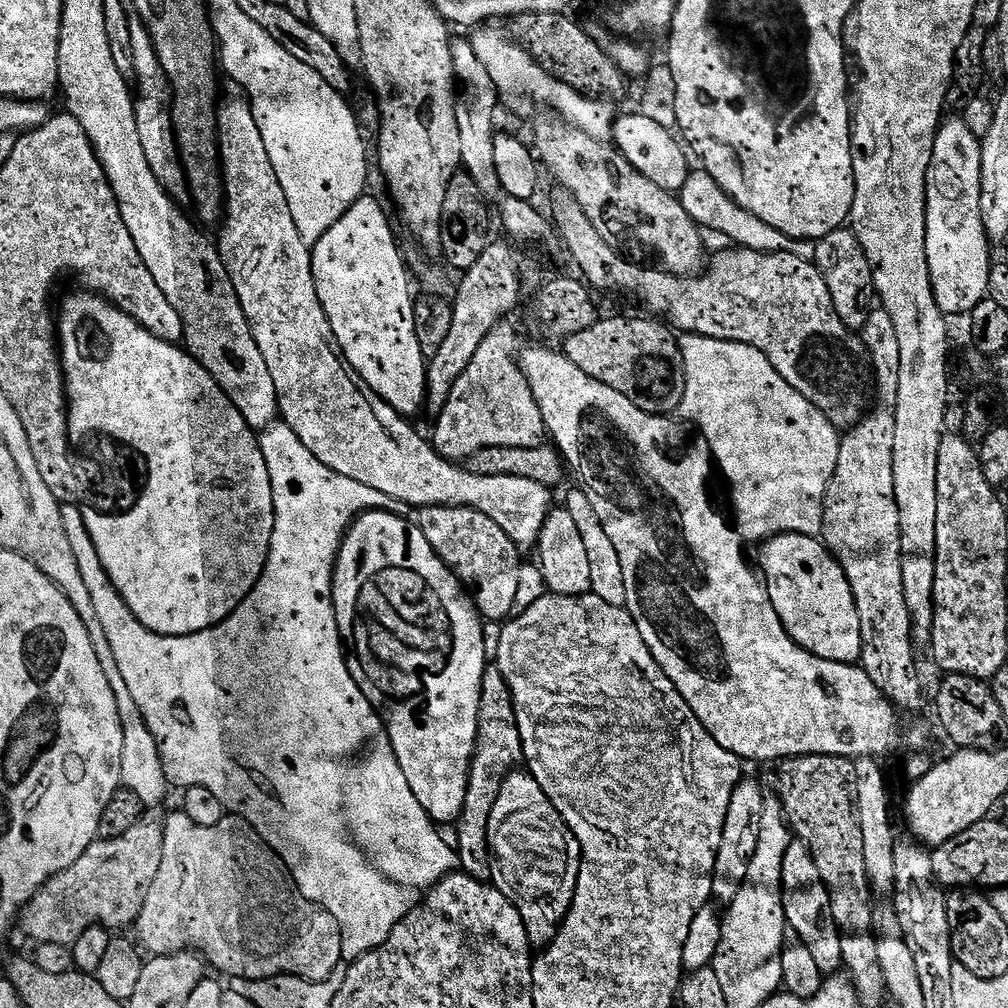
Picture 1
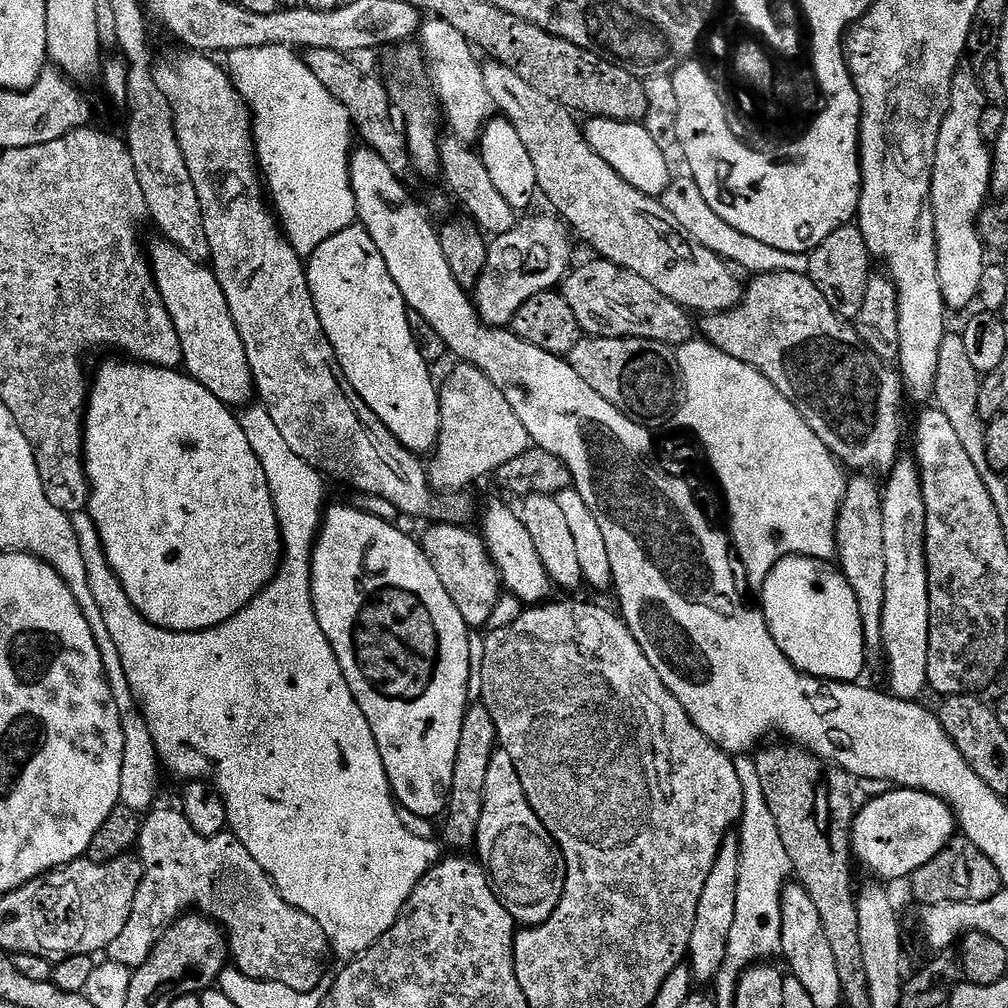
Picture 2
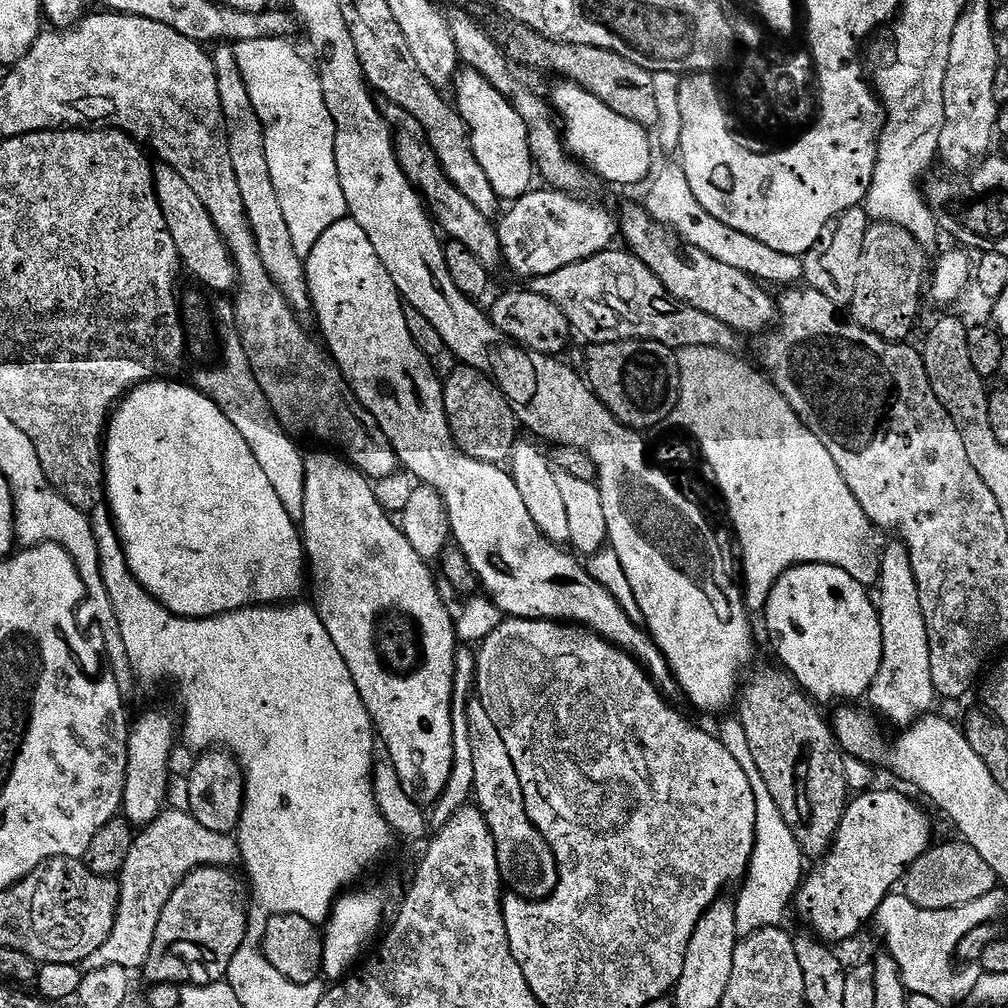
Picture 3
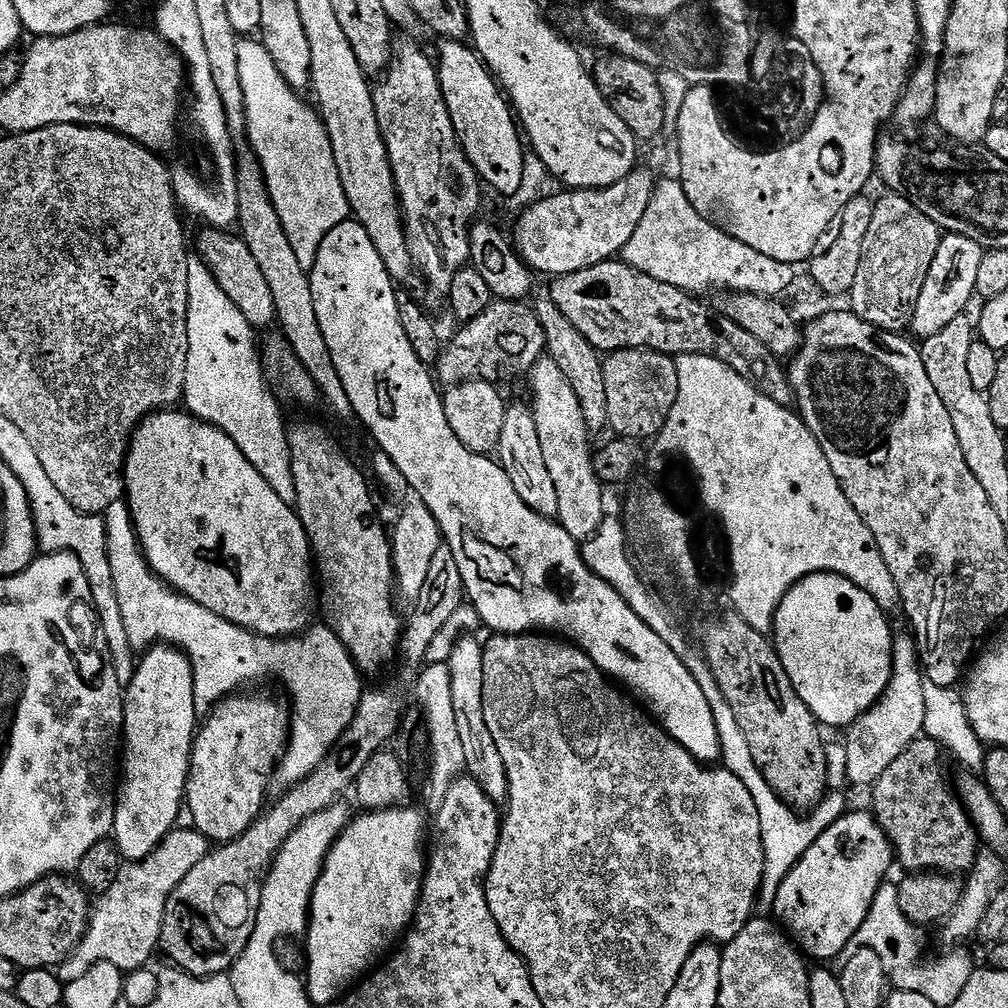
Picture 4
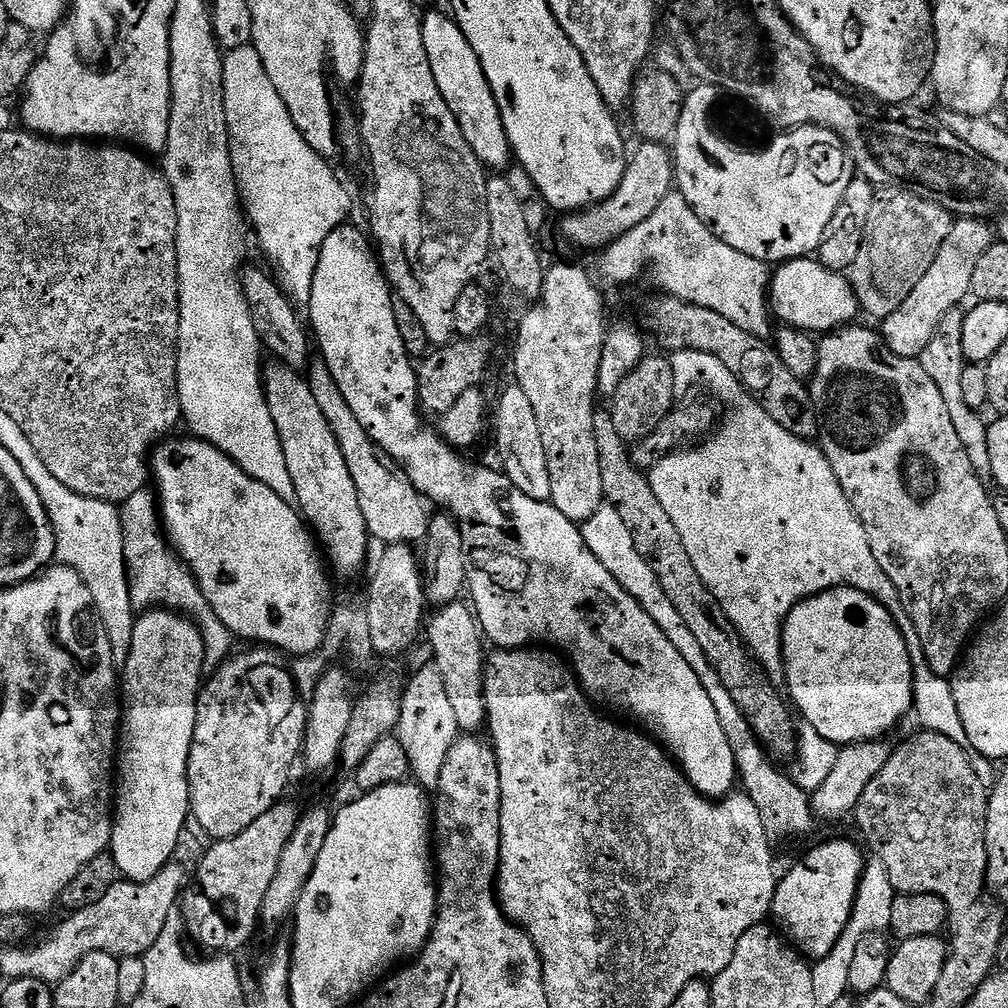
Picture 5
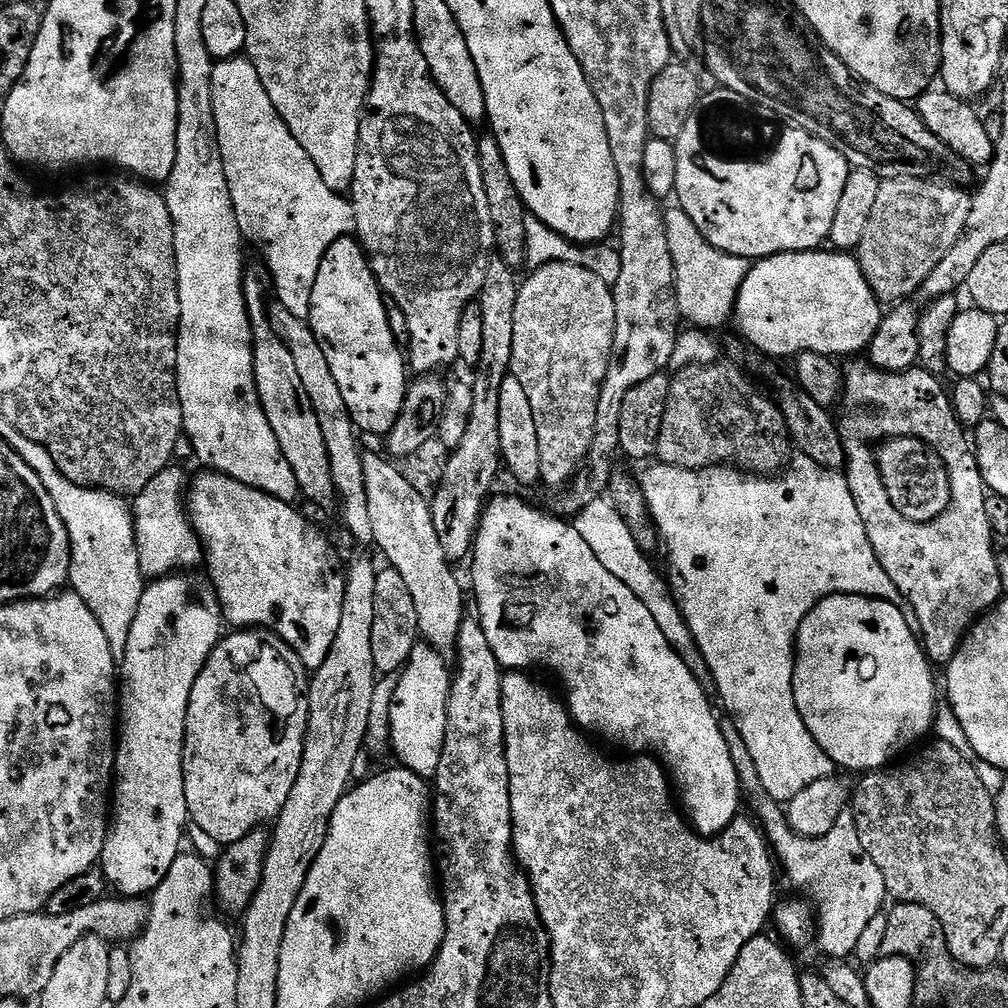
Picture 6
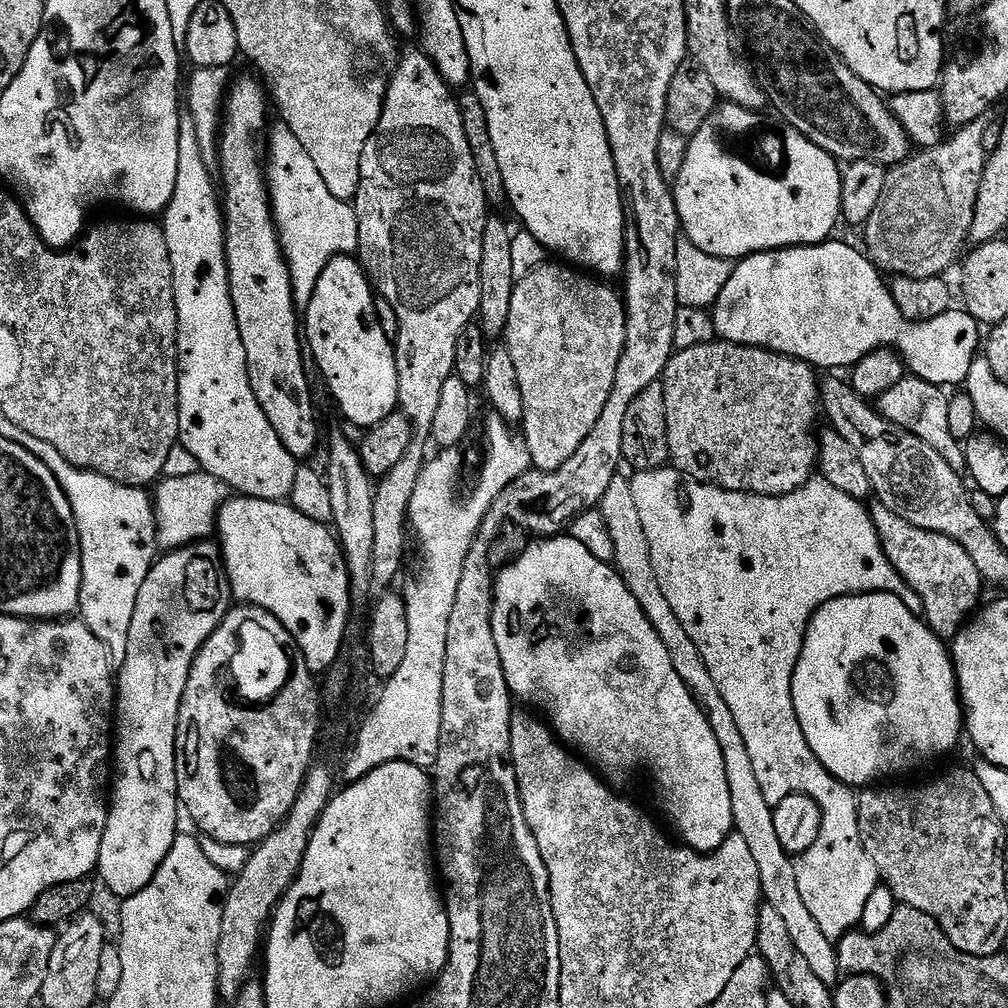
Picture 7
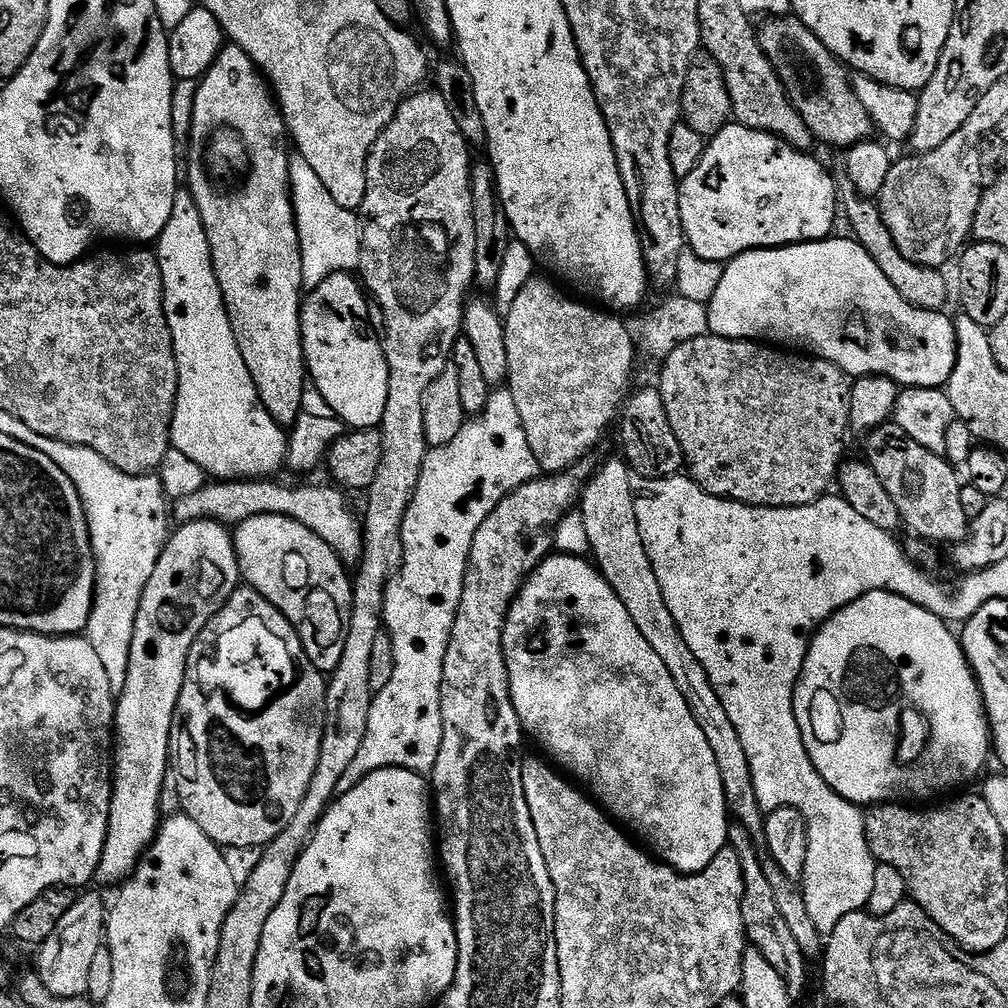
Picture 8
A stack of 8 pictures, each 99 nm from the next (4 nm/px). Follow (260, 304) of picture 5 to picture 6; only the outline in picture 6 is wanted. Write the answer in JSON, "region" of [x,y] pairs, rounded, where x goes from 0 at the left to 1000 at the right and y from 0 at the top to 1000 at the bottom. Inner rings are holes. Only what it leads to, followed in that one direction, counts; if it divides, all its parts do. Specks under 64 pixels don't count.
{"region":[[[285,301],[266,302],[266,318],[280,335],[284,347],[292,354],[296,372],[300,375],[304,392],[308,394],[308,403],[312,403],[312,411],[315,411],[315,423],[319,423],[319,435],[323,435],[323,448],[327,450],[327,468],[331,474],[335,501],[341,511],[341,520],[345,528],[357,540],[369,540],[371,525],[367,515],[367,498],[363,494],[363,470],[359,470],[359,454],[355,426],[347,407],[343,407],[343,398],[339,395],[339,387],[335,383],[331,371],[327,371],[327,359],[323,359],[323,351],[319,343],[315,343],[315,335],[305,317],[292,315],[289,305]]]}

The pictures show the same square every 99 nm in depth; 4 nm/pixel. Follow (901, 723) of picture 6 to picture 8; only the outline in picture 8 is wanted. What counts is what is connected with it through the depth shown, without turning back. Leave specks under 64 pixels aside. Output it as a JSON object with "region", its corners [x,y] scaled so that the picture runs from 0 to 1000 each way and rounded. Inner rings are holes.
{"region":[[[860,587],[855,593],[831,605],[814,623],[810,624],[810,632],[806,634],[790,678],[788,708],[792,712],[796,736],[800,740],[800,748],[804,748],[804,756],[808,756],[812,768],[815,768],[820,778],[835,792],[854,800],[882,796],[921,796],[924,790],[966,773],[975,764],[980,750],[982,754],[982,723],[980,707],[976,705],[976,693],[968,680],[968,670],[956,651],[953,636],[949,628],[947,631],[943,626],[947,627],[938,616],[923,609],[923,605],[915,605],[915,601],[886,587]]]}

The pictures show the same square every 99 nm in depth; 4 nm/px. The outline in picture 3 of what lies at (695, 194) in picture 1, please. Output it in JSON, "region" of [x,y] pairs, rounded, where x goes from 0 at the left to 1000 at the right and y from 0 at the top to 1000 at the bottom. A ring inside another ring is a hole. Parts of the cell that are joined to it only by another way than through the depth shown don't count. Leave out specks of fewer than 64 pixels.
{"region":[[[668,161],[654,171],[655,168],[646,176],[645,182],[642,184],[642,187],[644,187],[641,205],[643,213],[648,218],[654,218],[656,222],[670,230],[680,242],[704,252],[704,256],[712,256],[712,260],[720,260],[720,264],[728,264],[728,268],[736,268],[741,274],[746,274],[759,283],[782,282],[778,284],[786,284],[789,283],[786,282],[789,278],[791,280],[797,279],[798,259],[795,255],[776,252],[772,248],[764,248],[764,244],[760,244],[760,240],[752,240],[752,236],[744,236],[744,232],[736,232],[732,228],[720,224],[720,220],[712,220],[712,216],[708,216],[708,212],[696,208],[696,200],[692,200],[692,196],[688,196],[688,188],[685,188],[685,181],[681,177],[681,169],[678,165]]]}

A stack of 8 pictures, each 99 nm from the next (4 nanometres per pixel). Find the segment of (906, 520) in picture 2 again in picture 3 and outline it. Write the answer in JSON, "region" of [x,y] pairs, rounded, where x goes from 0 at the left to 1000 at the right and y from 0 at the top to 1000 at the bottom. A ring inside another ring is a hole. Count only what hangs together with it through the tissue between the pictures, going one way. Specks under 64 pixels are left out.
{"region":[[[885,538],[886,540],[876,541],[875,551],[873,554],[873,573],[871,576],[871,584],[873,583],[873,595],[871,591],[871,606],[873,608],[873,620],[875,621],[875,657],[871,661],[871,669],[867,673],[867,677],[863,681],[859,691],[860,701],[866,707],[878,710],[885,718],[890,718],[890,723],[896,724],[903,718],[909,717],[914,710],[926,705],[925,697],[931,694],[929,682],[927,681],[927,673],[923,673],[923,637],[921,636],[921,622],[919,621],[919,613],[915,609],[915,597],[911,597],[911,577],[907,577],[907,562],[903,562],[903,550],[898,540]]]}

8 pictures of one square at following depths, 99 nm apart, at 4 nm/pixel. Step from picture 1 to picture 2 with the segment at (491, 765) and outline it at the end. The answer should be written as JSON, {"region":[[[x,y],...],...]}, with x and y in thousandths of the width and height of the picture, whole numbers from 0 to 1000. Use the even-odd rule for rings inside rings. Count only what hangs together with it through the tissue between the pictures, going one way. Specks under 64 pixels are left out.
{"region":[[[469,697],[464,703],[458,716],[458,736],[454,736],[454,756],[450,760],[450,776],[448,786],[444,790],[444,800],[442,811],[444,814],[440,817],[439,836],[445,837],[445,842],[452,843],[455,837],[471,838],[474,827],[474,815],[478,815],[478,800],[480,799],[480,789],[482,788],[482,766],[486,764],[486,754],[494,741],[494,729],[492,727],[492,716],[488,710],[487,701],[483,697]]]}

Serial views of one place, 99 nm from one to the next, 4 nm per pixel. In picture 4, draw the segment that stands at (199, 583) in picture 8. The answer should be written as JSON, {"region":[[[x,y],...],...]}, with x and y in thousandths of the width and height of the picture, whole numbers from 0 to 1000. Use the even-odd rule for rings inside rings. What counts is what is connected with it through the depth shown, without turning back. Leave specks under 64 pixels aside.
{"region":[[[156,639],[138,652],[135,668],[123,688],[121,727],[121,773],[117,778],[113,835],[124,854],[143,853],[176,820],[187,784],[187,761],[190,755],[190,735],[196,725],[192,688],[192,665],[184,647],[170,639]]]}

